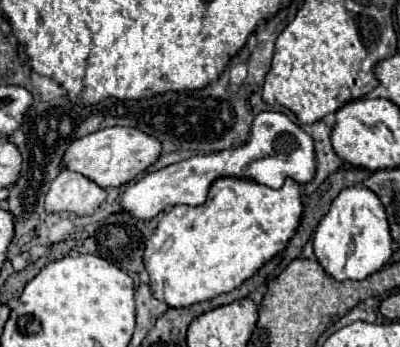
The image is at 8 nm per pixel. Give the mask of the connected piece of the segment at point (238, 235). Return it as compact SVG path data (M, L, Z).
M225 176L211 184L205 204L173 206L145 244L145 268L153 296L171 308L191 306L235 290L265 262L285 250L303 216L303 186L287 178L279 190L255 180Z

